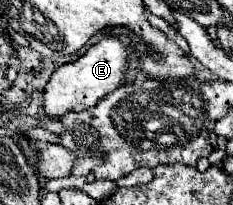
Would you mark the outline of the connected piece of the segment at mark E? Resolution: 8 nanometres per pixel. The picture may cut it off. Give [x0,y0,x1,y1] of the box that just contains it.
[42,37,130,119]

